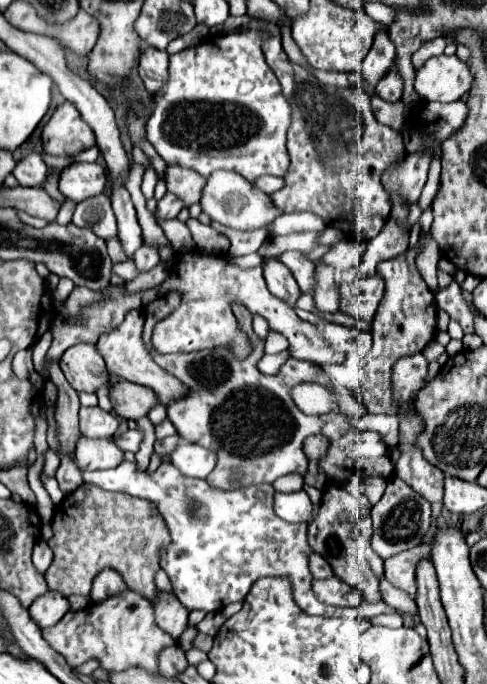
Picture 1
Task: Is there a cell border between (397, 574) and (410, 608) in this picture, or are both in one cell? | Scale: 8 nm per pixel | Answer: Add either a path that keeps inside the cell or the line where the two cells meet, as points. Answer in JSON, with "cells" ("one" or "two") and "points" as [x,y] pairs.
{"cells":"two","points":[[384,577],[386,577],[388,582],[405,590],[414,598]]}

